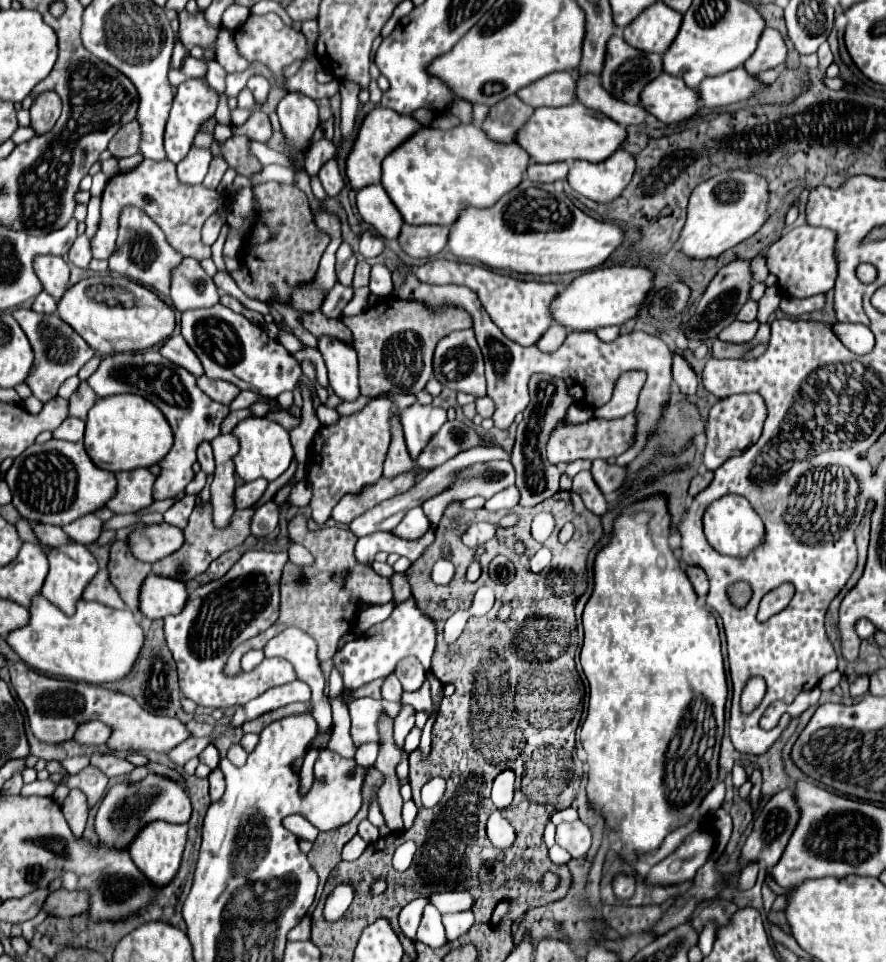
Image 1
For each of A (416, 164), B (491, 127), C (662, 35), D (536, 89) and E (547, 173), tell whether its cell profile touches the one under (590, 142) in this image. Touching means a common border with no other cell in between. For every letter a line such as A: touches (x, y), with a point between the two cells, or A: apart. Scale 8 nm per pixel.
A: touches (523, 150)
B: touches (522, 124)
C: apart
D: touches (554, 106)
E: touches (550, 162)

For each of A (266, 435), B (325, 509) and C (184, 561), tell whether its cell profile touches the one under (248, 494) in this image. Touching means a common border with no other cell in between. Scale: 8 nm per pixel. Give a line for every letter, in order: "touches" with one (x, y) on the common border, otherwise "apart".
A: touches (257, 479)
B: apart
C: touches (243, 508)

